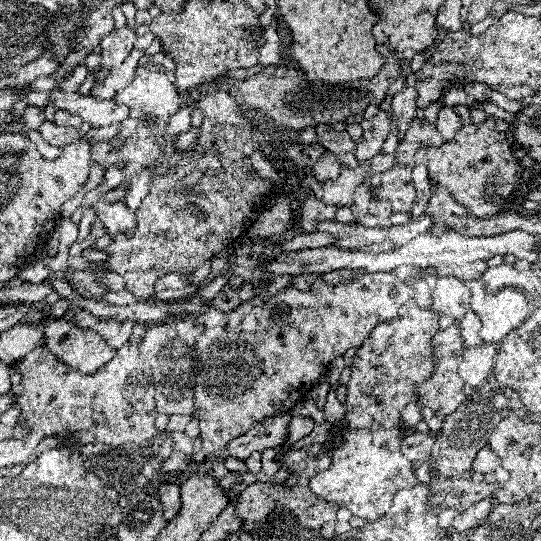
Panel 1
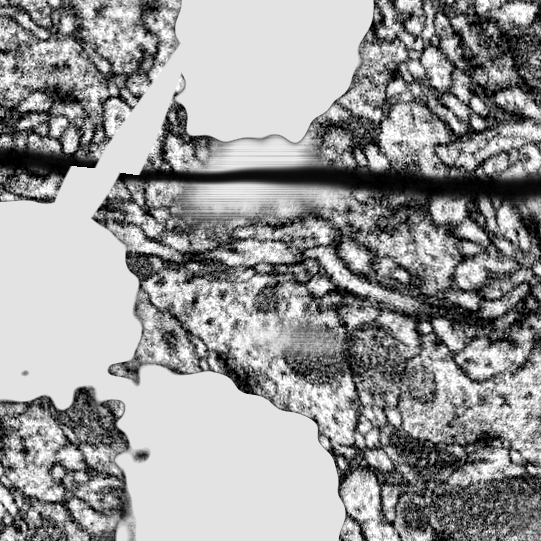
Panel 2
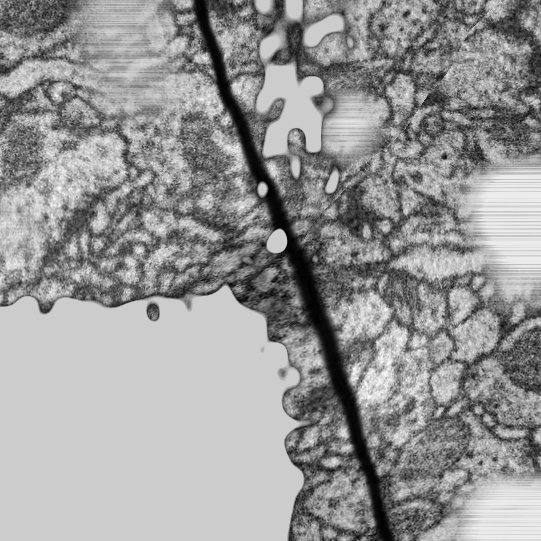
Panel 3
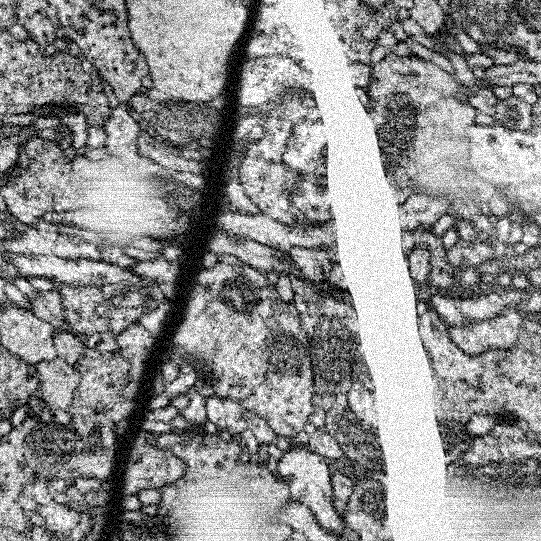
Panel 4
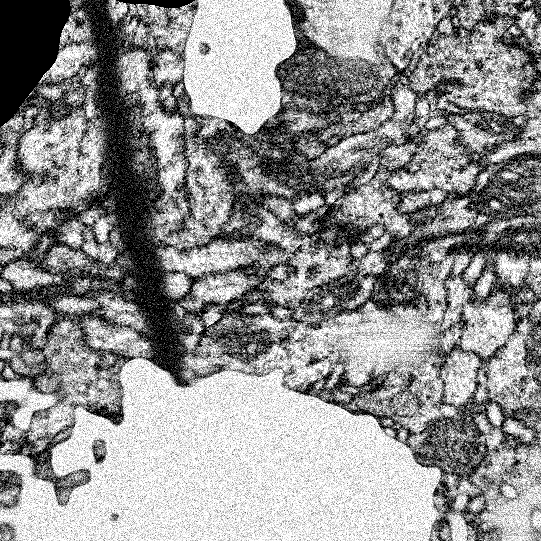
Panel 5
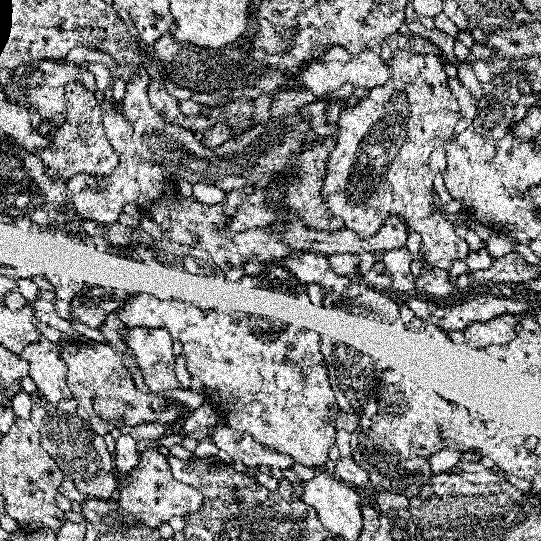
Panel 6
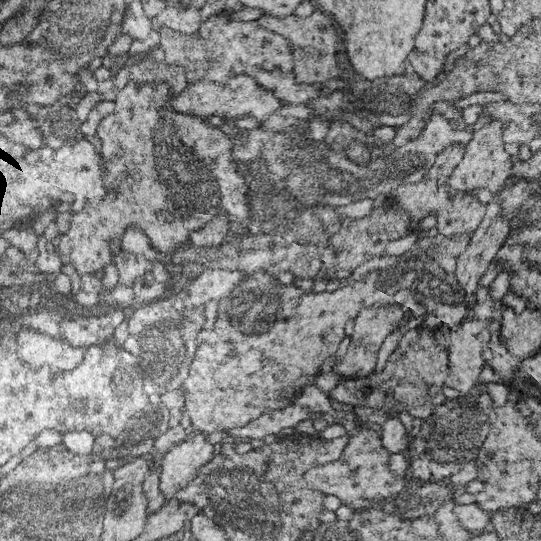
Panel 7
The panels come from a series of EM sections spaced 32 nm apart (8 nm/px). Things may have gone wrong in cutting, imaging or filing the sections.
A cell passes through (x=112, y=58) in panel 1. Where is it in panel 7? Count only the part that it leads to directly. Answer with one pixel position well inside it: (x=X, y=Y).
(x=137, y=25)

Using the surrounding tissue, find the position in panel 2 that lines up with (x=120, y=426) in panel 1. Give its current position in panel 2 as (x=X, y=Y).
(x=436, y=426)

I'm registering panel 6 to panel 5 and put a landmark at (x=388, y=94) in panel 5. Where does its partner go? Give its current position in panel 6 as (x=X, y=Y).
(x=157, y=75)

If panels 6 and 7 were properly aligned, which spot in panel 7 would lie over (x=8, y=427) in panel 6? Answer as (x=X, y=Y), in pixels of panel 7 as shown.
(x=519, y=414)

